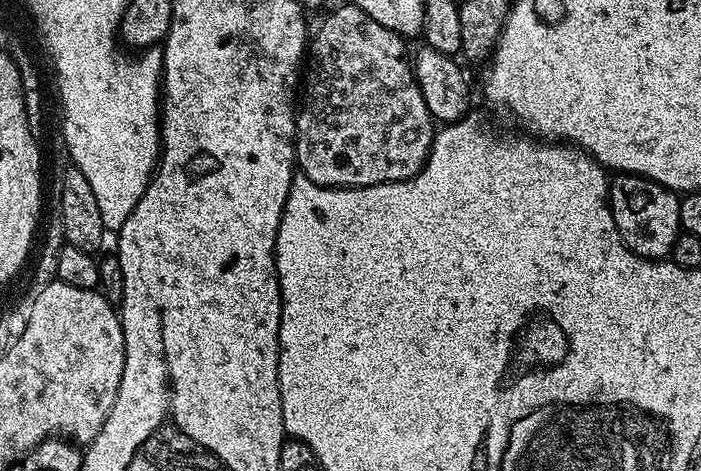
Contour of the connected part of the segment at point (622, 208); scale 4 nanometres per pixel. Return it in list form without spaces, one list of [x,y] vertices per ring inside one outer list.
[[[622,172],[611,177],[608,185],[608,204],[614,214],[614,222],[620,231],[629,250],[639,256],[645,256],[648,260],[665,259],[672,251],[672,243],[680,235],[682,229],[679,222],[679,206],[681,197],[671,188],[662,186],[658,181],[645,176],[639,176],[633,172]]]

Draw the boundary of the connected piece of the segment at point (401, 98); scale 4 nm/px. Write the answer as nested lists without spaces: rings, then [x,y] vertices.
[[[350,2],[345,3],[345,8],[330,13],[321,22],[317,32],[315,29],[310,40],[310,55],[306,60],[306,83],[302,88],[302,107],[296,113],[296,164],[302,175],[310,178],[310,182],[327,188],[365,188],[375,184],[389,184],[395,180],[411,180],[414,174],[424,169],[424,163],[428,161],[428,155],[432,152],[434,121],[426,106],[426,98],[422,96],[422,90],[412,72],[409,49],[404,49],[403,43],[405,44],[405,41],[399,32],[391,32],[386,26],[374,22],[370,14],[366,14]]]

